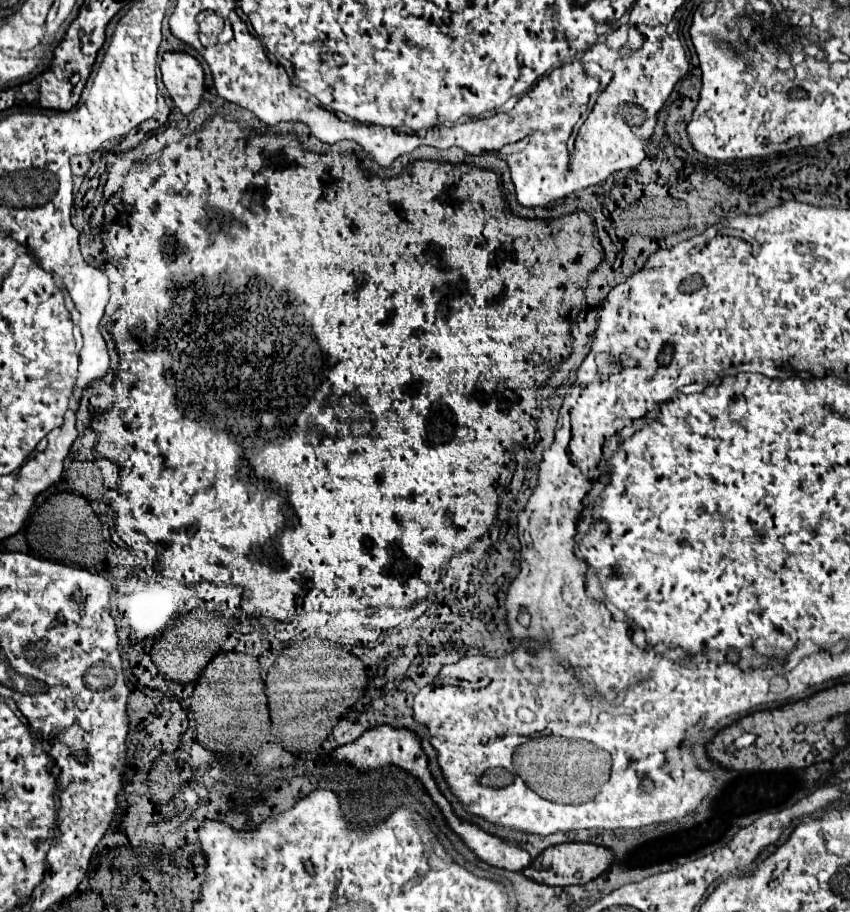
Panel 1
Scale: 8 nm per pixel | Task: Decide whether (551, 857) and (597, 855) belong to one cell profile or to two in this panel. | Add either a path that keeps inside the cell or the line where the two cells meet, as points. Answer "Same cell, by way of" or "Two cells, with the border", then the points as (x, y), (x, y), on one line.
Same cell, by way of (575, 854)

